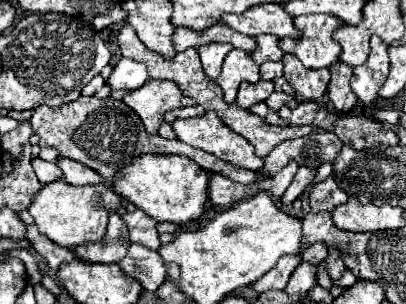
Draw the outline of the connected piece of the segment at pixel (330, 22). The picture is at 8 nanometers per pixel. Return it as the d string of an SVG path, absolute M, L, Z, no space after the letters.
M296 16L294 26L302 32L302 38L282 38L280 48L286 54L296 54L306 68L328 68L340 58L340 46L332 38L332 32L342 26L336 16Z

